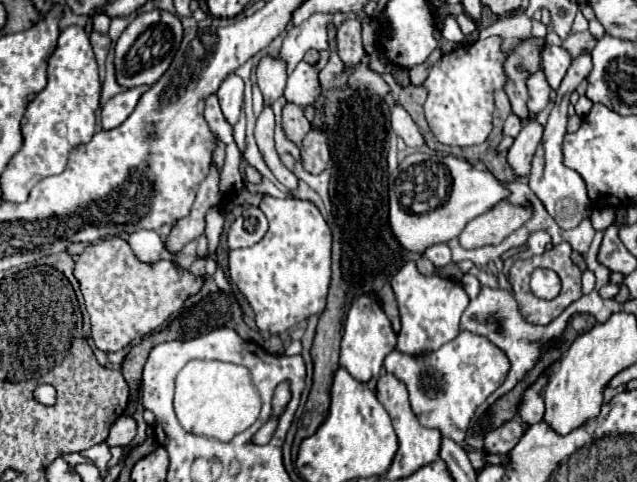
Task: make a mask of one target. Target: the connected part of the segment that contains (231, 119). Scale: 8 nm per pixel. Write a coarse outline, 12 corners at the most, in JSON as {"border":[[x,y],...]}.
{"border":[[233,73],[219,91],[221,111],[235,125],[243,105],[243,81]]}

